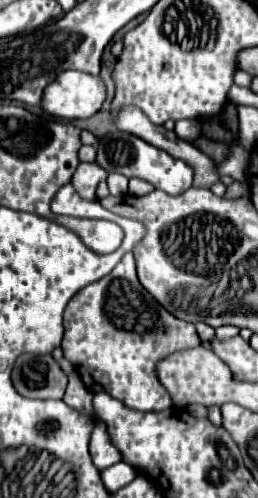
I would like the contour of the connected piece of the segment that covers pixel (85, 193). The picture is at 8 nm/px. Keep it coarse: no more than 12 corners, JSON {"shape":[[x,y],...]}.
{"shape":[[96,162],[76,168],[70,184],[82,198],[94,200],[108,172]]}

